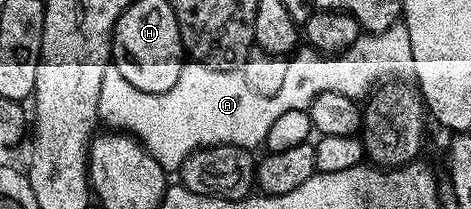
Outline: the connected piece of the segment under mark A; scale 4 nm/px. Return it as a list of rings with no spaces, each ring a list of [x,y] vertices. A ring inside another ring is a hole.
[[[396,22],[390,29],[375,33],[361,34],[359,41],[341,55],[321,55],[319,51],[300,49],[288,59],[288,68],[283,84],[278,93],[262,96],[247,84],[239,70],[219,71],[217,67],[208,67],[195,61],[185,62],[178,73],[178,81],[174,81],[174,89],[166,93],[142,93],[142,89],[134,89],[122,73],[114,65],[106,69],[102,77],[102,93],[98,97],[100,119],[108,122],[109,128],[120,133],[135,135],[140,144],[154,157],[165,172],[179,172],[180,166],[188,155],[201,151],[203,147],[214,145],[234,145],[235,147],[259,148],[264,142],[266,133],[270,133],[270,125],[274,125],[277,117],[290,109],[307,111],[309,105],[318,97],[318,93],[342,93],[342,97],[363,100],[381,81],[389,77],[404,81],[412,75],[414,69],[414,53],[410,49],[410,33],[403,22]]]

